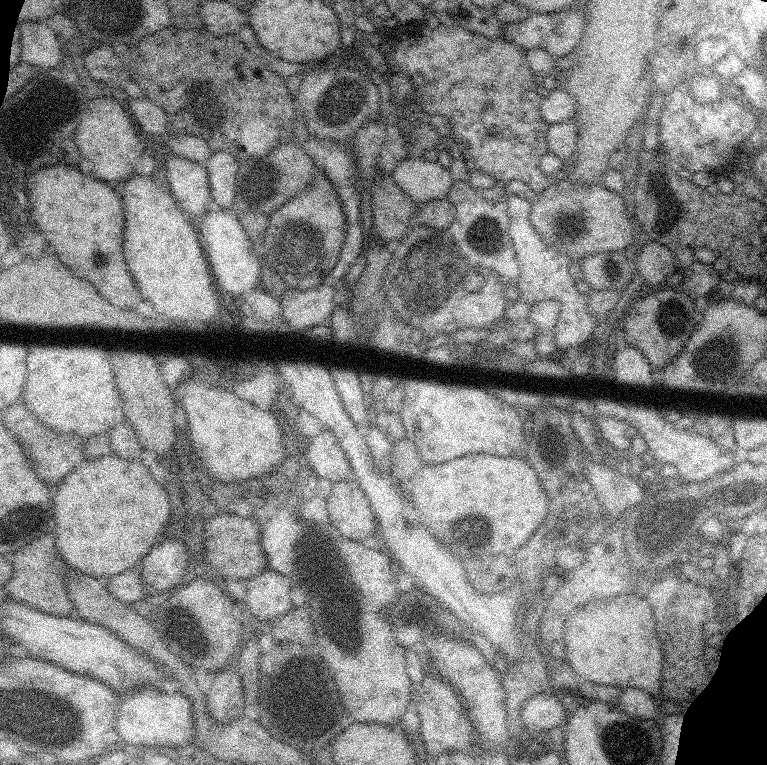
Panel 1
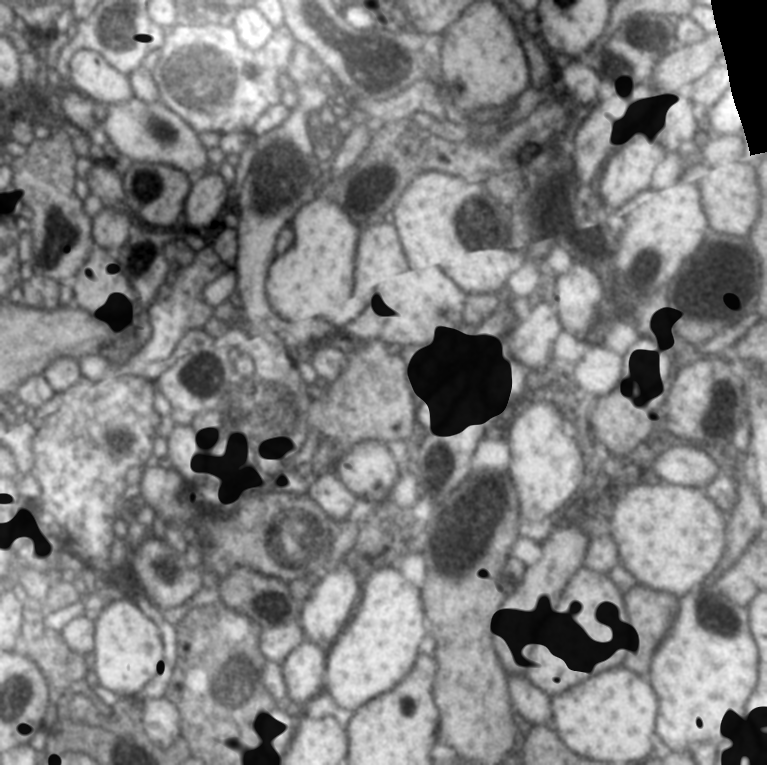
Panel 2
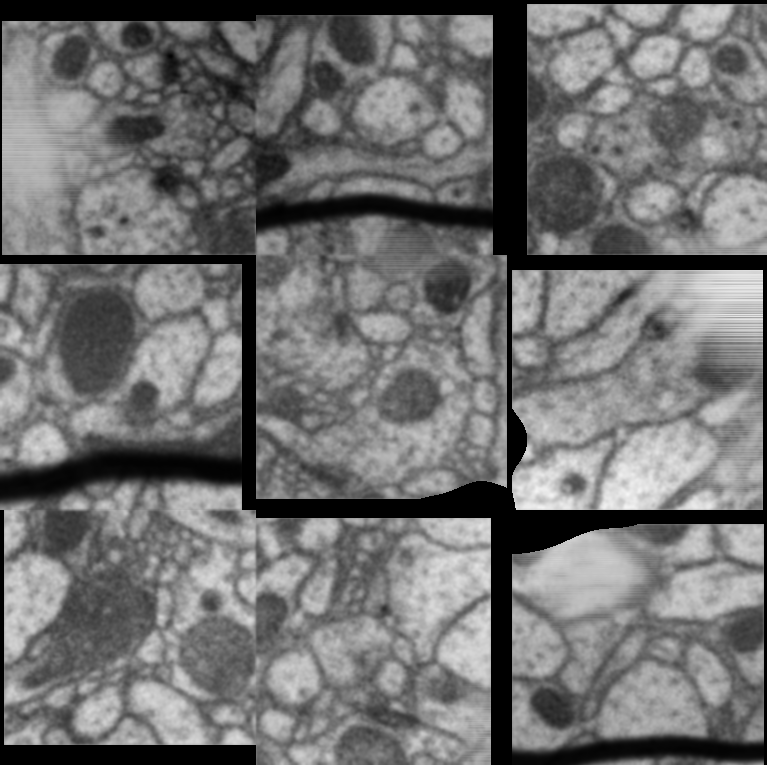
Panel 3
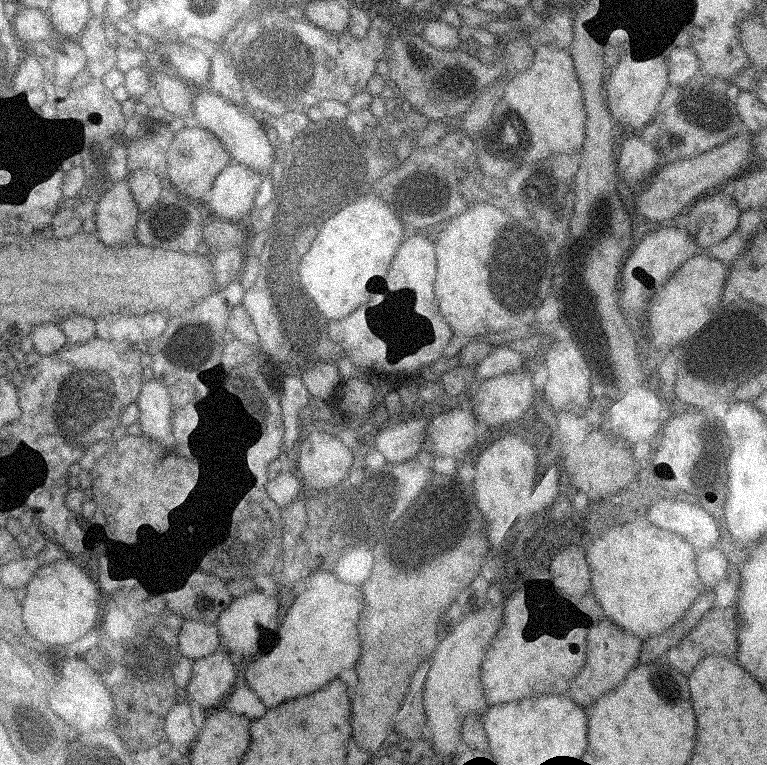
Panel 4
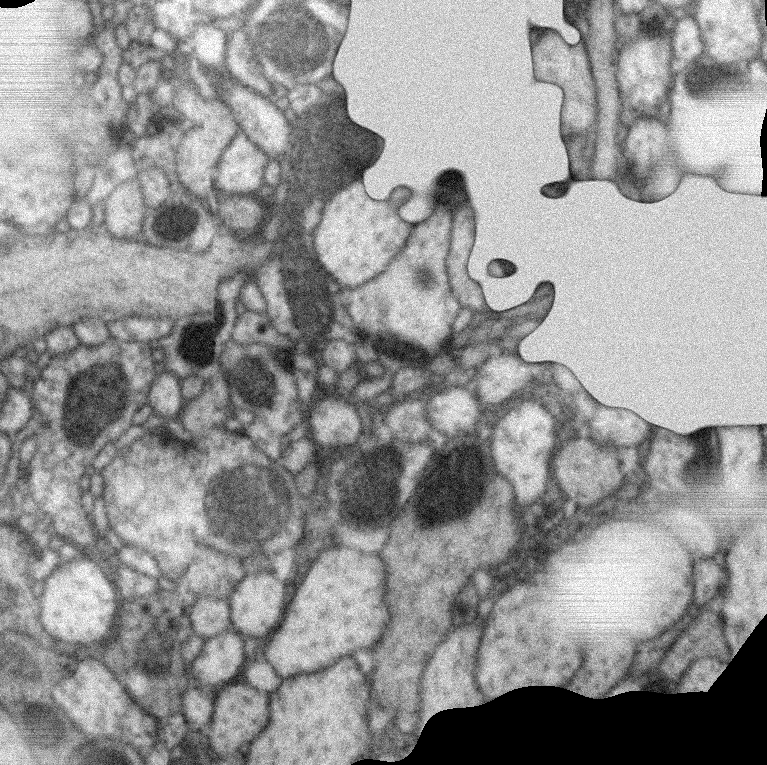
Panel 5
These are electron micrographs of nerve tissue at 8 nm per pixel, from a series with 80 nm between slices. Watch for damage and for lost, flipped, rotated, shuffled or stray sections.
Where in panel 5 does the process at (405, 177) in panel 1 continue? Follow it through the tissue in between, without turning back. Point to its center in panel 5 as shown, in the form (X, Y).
(164, 396)

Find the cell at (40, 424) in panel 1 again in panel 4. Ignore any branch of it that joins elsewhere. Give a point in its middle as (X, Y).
(610, 653)

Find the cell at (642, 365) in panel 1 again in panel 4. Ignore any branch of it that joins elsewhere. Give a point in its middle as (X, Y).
(232, 193)

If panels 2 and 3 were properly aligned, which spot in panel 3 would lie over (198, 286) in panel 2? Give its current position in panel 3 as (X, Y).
(27, 739)

